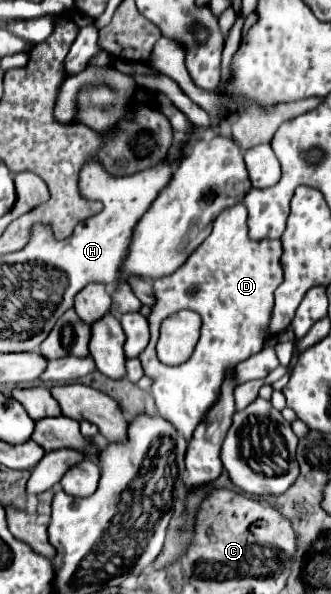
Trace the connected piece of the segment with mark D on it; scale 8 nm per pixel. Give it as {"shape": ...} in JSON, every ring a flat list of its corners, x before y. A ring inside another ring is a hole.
{"shape":[[236,203,234,207,224,209,214,225,212,225,212,233,206,237,206,241,186,259,186,263,182,267,178,267,172,275,160,277,152,281,152,289,154,289,154,299,156,303,150,307,150,315,146,317,150,323,150,343,148,347,140,353,140,361,142,361,142,369,144,373,152,379,152,395,156,399,156,407,158,413,166,419,170,419,170,423,174,423,174,427,178,427,178,431,182,431,182,435,186,439,190,439,190,435,194,433,194,427,202,421,202,415,206,415,206,411,216,403,218,399,218,389,222,385,222,379,226,375,226,369,234,367,236,363,252,357,256,351,262,349,264,345,264,329,270,321,270,311,274,305,274,291,276,287,282,283,282,265,280,265,280,255,282,255,282,243,280,241,272,241,272,239,262,239,262,241,254,241,248,237,248,227,246,227,246,207,244,203],[182,309,190,309,196,311,202,319,202,327,200,327,200,339,196,343,196,349,192,353,192,357,176,367,164,365,158,361,156,357,156,341,158,341,158,329,160,323,176,311]]}

